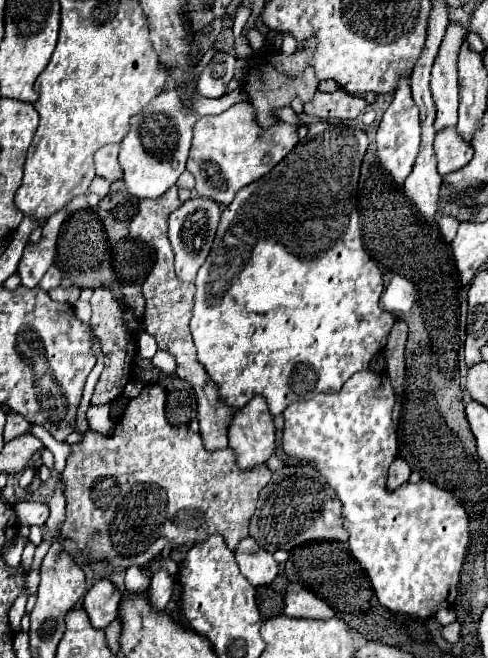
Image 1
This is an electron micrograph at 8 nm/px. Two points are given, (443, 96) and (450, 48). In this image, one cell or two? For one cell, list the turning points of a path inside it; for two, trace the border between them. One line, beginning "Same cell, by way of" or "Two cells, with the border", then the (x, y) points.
Same cell, by way of (448, 91)

